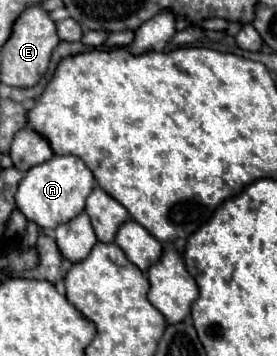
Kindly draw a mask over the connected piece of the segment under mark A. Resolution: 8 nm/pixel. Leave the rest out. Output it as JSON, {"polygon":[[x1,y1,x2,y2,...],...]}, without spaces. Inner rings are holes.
{"polygon":[[52,156,48,162,30,168,18,184,16,206,26,216,26,220,38,224,42,230,54,230,66,224,84,210,86,198,94,188,94,176,88,166,76,156]]}

